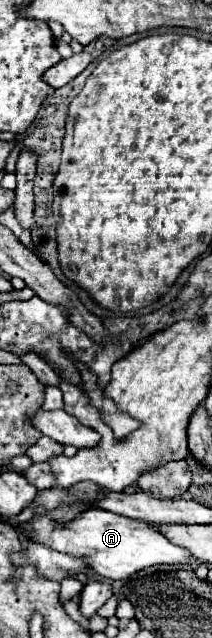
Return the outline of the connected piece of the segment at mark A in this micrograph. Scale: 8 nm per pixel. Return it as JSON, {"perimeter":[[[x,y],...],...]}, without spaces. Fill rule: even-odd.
{"perimeter":[[[91,507],[81,513],[81,517],[73,517],[69,525],[57,525],[51,517],[33,517],[25,525],[21,525],[21,533],[29,533],[33,541],[41,541],[41,545],[49,545],[49,549],[57,549],[61,553],[69,553],[73,557],[85,557],[87,567],[105,579],[127,579],[133,573],[151,567],[151,565],[189,565],[191,553],[167,541],[159,531],[149,527],[143,521],[135,521],[111,511],[103,511]]]}

